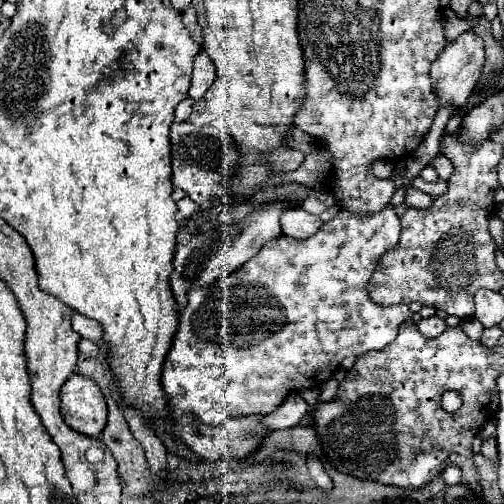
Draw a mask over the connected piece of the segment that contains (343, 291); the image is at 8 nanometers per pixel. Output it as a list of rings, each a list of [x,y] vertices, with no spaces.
[[[387,204],[379,212],[367,212],[367,214],[361,214],[361,216],[351,214],[347,208],[341,208],[337,212],[337,216],[331,218],[329,222],[325,222],[319,228],[319,232],[313,234],[311,238],[297,240],[297,238],[291,238],[291,236],[277,236],[277,238],[269,240],[257,252],[257,256],[253,256],[241,268],[237,268],[235,272],[225,276],[223,284],[221,284],[221,280],[217,280],[217,284],[213,284],[213,288],[197,288],[197,290],[189,292],[187,308],[179,316],[177,332],[173,336],[171,348],[169,348],[169,352],[165,356],[165,362],[163,362],[163,368],[161,368],[161,388],[163,388],[165,398],[167,398],[167,408],[171,412],[175,412],[175,414],[195,414],[201,422],[205,422],[209,426],[219,426],[229,418],[241,418],[241,416],[251,416],[251,414],[271,414],[287,400],[287,396],[299,394],[299,392],[305,392],[305,390],[321,388],[323,382],[333,378],[333,374],[339,368],[341,360],[345,360],[349,356],[359,358],[369,350],[385,348],[389,342],[395,340],[399,324],[409,320],[413,316],[413,312],[409,310],[409,306],[403,306],[403,304],[397,304],[397,306],[375,304],[369,298],[367,284],[369,284],[369,278],[371,278],[379,258],[385,252],[389,252],[391,248],[397,246],[399,236],[401,236],[401,222],[399,222],[399,216],[397,216],[393,204]]]

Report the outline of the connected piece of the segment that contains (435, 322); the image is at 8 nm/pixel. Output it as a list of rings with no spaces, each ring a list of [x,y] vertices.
[[[431,316],[431,318],[421,318],[419,324],[417,324],[417,328],[419,328],[419,332],[425,338],[435,338],[435,336],[439,336],[447,328],[447,324],[439,316]]]

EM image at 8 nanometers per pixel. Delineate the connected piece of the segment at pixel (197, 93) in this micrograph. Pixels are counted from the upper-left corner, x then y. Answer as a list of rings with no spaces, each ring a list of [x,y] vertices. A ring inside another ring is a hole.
[[[201,50],[195,58],[195,64],[193,64],[193,74],[191,74],[191,86],[189,86],[189,98],[193,100],[199,100],[207,88],[213,84],[215,80],[215,64],[213,60]]]

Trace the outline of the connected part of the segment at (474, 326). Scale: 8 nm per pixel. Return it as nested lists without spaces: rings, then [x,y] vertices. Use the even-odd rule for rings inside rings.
[[[467,318],[467,320],[463,320],[463,322],[459,324],[459,328],[461,328],[471,340],[479,340],[479,336],[481,336],[481,332],[483,332],[481,322],[475,320],[475,318]]]

